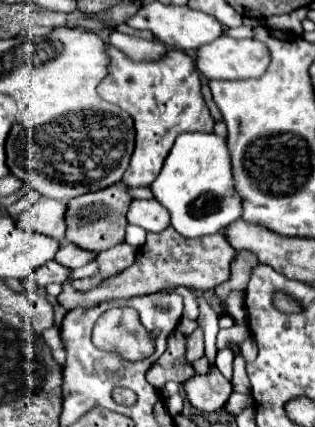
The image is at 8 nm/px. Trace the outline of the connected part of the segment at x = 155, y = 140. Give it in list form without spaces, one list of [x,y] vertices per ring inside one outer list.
[[[106,44],[104,52],[110,60],[108,76],[98,84],[96,90],[106,102],[112,102],[128,112],[136,128],[136,148],[122,182],[130,188],[150,186],[160,174],[176,136],[184,132],[214,130],[214,118],[210,116],[210,110],[200,94],[198,70],[192,66],[192,58],[180,50],[168,50],[160,60],[150,62],[134,62],[112,44]]]

